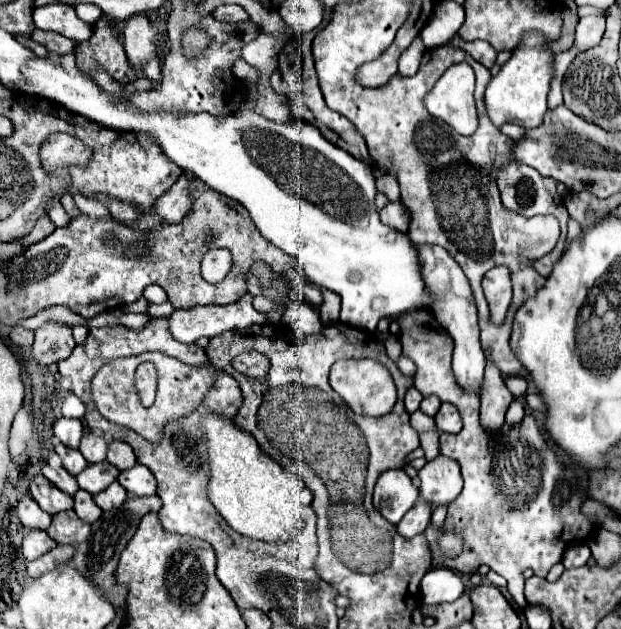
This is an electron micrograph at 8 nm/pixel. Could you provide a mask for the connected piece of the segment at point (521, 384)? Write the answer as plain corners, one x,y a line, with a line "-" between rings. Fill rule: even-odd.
509,376
509,378
505,378
505,382
507,382
507,388
511,390
511,394
513,394
515,398
523,396
525,390
527,390
527,382
525,382
525,378
521,378
521,376

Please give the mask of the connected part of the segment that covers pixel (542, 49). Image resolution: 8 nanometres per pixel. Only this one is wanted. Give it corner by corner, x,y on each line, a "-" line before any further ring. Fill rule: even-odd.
527,34
515,48
513,56
501,66
499,74
491,78
485,90
485,110
489,120
501,128
503,124
517,124
525,130
543,124
543,114
547,112
547,92
553,68
553,54
547,50
545,38
539,34

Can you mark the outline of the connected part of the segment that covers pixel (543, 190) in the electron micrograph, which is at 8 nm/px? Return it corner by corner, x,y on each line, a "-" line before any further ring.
509,162
505,164
503,168
495,170
495,178
497,178
497,184
499,184
499,190
501,190
501,200
505,204
505,208
521,214
521,216
537,216
537,214
551,214
559,220
561,224
561,238
557,242
557,246
543,258
535,260
533,266
537,270
537,274
541,276
547,276
551,274
551,268
553,264
559,260
559,256
563,254
563,248
565,248
565,236
567,236
567,220
569,220
569,214
567,214
567,208
563,206
563,200
559,198
557,194
557,182
553,178
545,178
541,176
535,168
527,166
527,164
521,164
521,162

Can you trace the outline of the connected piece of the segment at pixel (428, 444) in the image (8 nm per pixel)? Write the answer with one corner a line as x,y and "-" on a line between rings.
429,431
420,434
420,446
424,450
427,461
434,459
439,454
439,432

